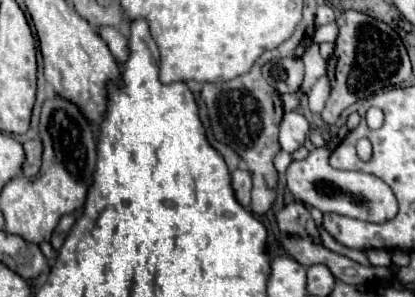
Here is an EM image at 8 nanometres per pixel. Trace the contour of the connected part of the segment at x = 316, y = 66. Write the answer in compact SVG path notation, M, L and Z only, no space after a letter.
M312 42L307 48L304 55L301 57L305 75L300 86L302 96L307 95L308 91L313 87L314 83L322 76L326 75L327 61L325 61L319 53L319 45Z

